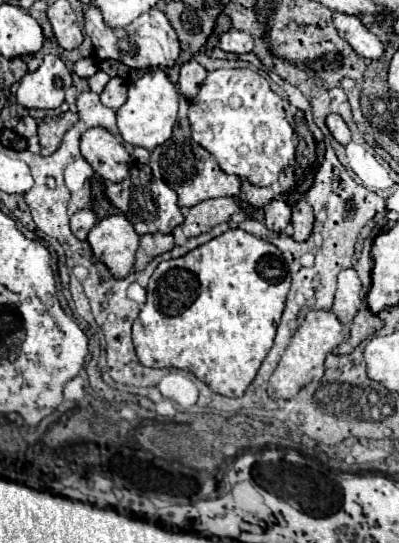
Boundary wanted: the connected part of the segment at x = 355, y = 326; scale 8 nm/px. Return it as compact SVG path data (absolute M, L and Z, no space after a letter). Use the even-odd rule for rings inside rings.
M360 310L356 316L354 316L354 320L352 320L352 326L350 326L350 338L348 338L348 342L344 342L342 346L338 346L336 350L334 350L334 354L350 354L362 340L366 340L366 338L370 338L370 336L374 336L376 332L380 332L382 330L382 320L376 316L376 314L372 314L370 310Z

